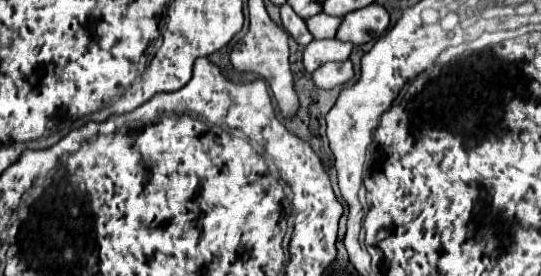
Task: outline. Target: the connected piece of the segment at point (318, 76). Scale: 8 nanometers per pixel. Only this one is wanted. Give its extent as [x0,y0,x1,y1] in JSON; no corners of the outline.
[312,59,354,89]

